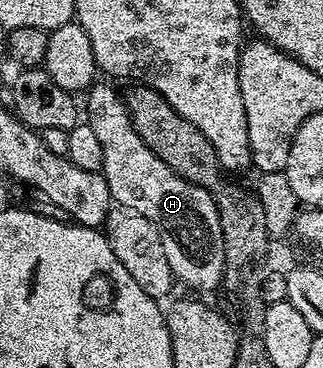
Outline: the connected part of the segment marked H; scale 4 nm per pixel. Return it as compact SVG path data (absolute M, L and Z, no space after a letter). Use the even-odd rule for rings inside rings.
M96 82L86 92L85 122L93 128L101 141L101 150L105 152L101 173L109 185L112 200L120 208L133 211L157 225L169 266L180 284L183 282L195 291L218 288L225 269L225 241L215 196L173 173L173 169L137 137L124 96L120 92L118 95L110 87L112 84L107 83Z

